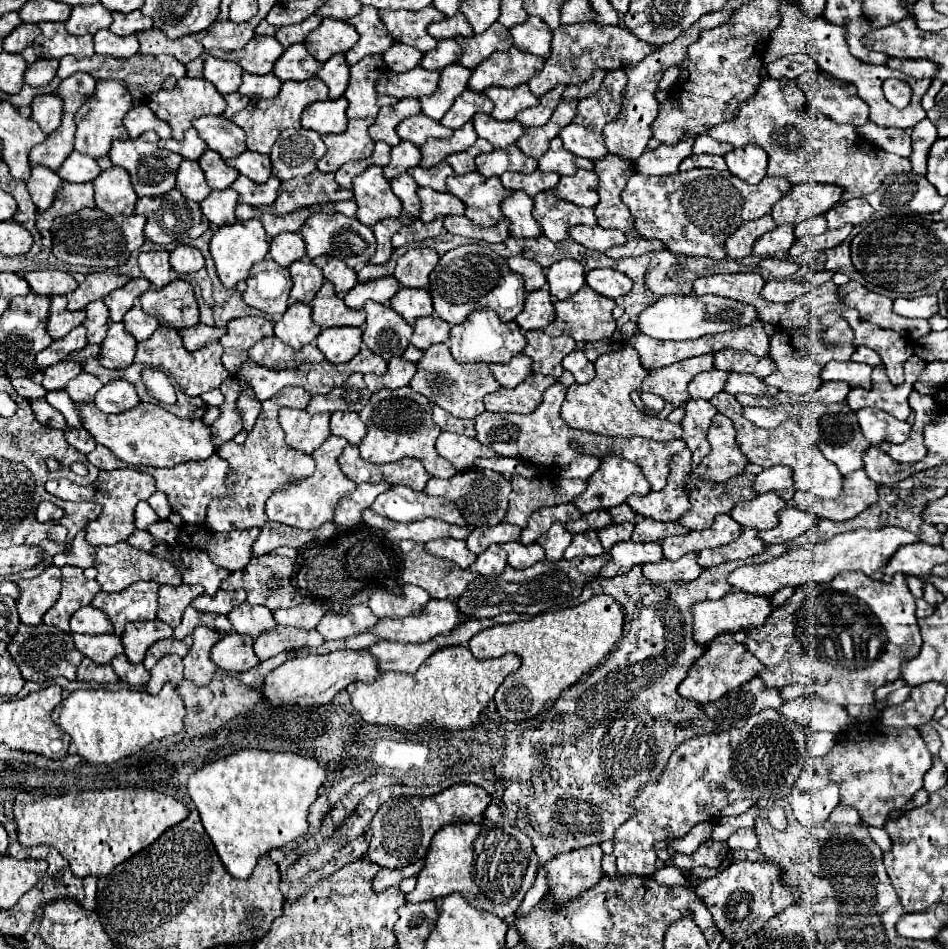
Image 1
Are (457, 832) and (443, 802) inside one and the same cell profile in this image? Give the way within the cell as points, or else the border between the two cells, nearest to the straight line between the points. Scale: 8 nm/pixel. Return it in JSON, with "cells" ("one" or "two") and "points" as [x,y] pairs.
{"cells":"two","points":[[423,861],[426,858],[432,837],[444,825],[472,822]]}

